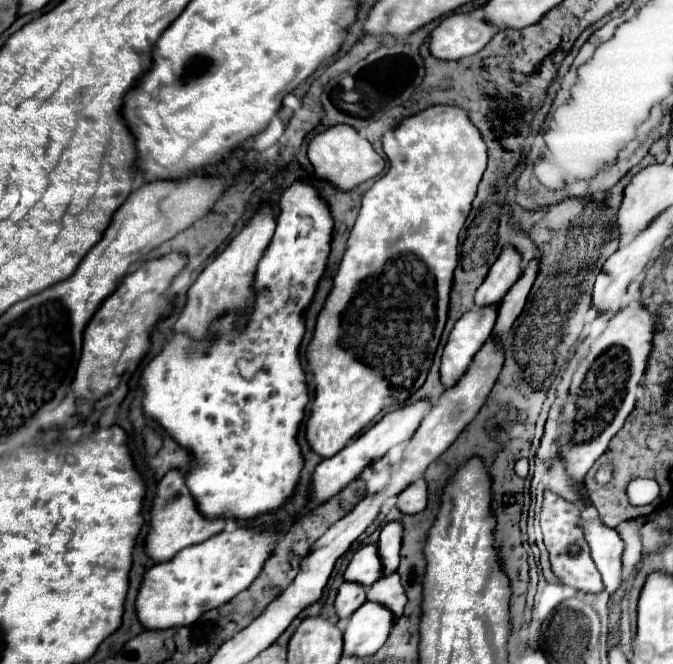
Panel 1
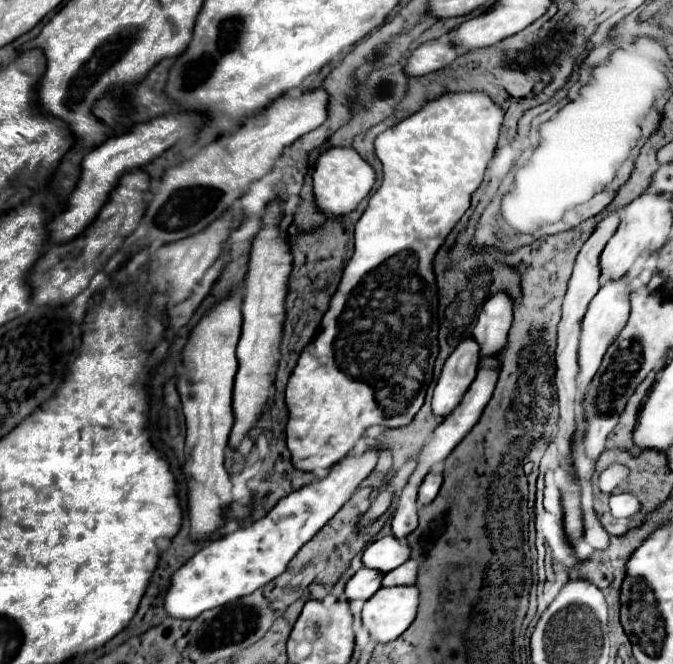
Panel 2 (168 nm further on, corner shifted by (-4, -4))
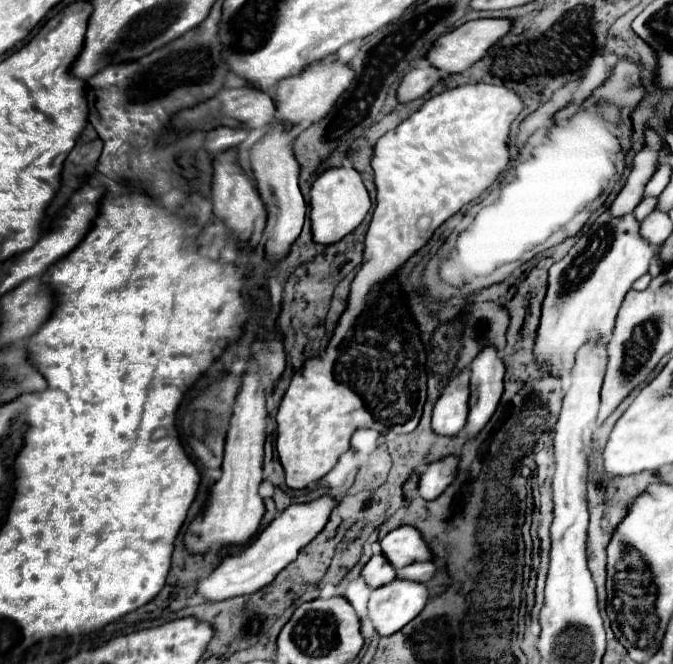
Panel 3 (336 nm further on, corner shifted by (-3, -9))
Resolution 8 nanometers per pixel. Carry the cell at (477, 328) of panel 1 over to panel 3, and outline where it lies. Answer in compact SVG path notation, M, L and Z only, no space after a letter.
M464 369L444 387L438 403L434 405L432 415L432 431L436 435L456 437L458 431L466 425L468 393L470 393L468 383L470 383L470 371Z

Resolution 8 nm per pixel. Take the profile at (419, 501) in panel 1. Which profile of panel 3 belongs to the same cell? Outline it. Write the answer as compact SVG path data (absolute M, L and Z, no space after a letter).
M448 455L448 457L442 457L440 461L426 465L426 469L418 479L418 495L424 499L440 497L448 487L448 483L456 479L458 459L460 459L458 455Z

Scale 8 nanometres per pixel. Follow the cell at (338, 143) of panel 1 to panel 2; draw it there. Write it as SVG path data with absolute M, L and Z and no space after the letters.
M343 146L329 148L317 158L317 166L313 172L313 188L315 188L317 206L323 212L331 212L337 216L347 214L355 210L355 206L371 192L375 180L377 176L375 176L373 166L365 162L359 156L359 152L355 152L355 148L343 148Z

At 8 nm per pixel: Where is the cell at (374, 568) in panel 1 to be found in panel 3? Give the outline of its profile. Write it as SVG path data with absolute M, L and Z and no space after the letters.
M408 525L390 531L380 541L380 547L382 547L382 553L386 555L386 559L396 569L402 569L416 561L432 559L432 551L428 551L428 543L424 543L424 537L420 537L420 531L416 531L416 527L408 527Z

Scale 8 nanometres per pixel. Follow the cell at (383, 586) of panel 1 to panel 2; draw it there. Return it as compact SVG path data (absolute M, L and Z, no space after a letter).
M407 560L399 568L395 568L383 576L383 586L413 586L415 576L417 576L417 562Z

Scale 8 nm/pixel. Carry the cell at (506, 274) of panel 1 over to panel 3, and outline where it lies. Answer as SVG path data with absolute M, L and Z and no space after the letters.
M488 347L472 361L470 377L470 413L466 421L466 439L478 435L494 415L504 379L504 363L498 353Z

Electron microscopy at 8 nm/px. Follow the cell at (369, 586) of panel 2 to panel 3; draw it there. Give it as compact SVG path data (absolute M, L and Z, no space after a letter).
M382 553L372 555L372 559L364 565L362 569L362 577L366 579L366 583L370 583L372 587L382 587L384 583L392 581L396 577L396 569L388 563L388 559L384 559Z

